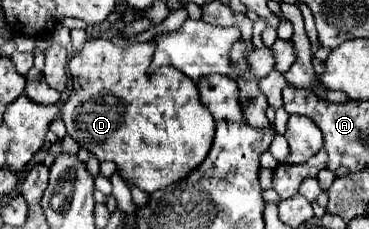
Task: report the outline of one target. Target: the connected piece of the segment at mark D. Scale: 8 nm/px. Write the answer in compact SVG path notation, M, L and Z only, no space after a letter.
M106 37L88 39L68 63L72 91L60 111L68 135L78 141L80 147L92 153L100 163L114 161L126 185L136 185L144 193L162 191L186 179L206 159L214 139L214 119L206 105L200 103L192 79L170 66L148 74L152 49L152 43L134 43L128 49L116 49Z

